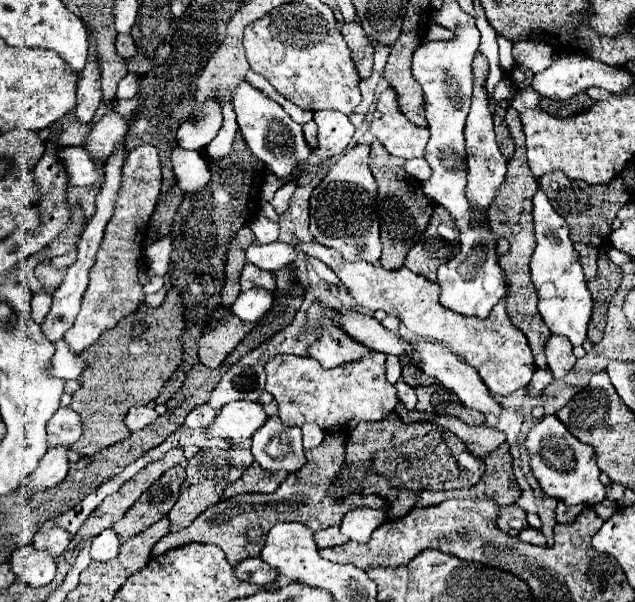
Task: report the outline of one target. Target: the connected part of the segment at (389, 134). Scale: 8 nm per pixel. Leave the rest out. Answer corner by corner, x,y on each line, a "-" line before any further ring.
389,86
377,100
377,118
369,124
371,134
397,158
411,160
425,156
429,128
419,128
397,108
397,92

